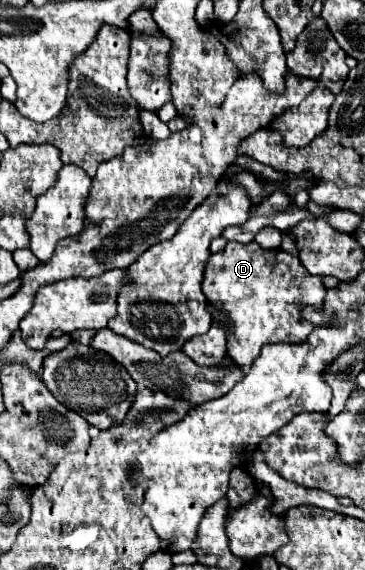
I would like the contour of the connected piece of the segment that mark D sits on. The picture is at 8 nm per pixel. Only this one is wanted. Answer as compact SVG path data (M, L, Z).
M228 242L220 254L210 254L202 292L208 302L216 302L216 306L228 310L228 316L232 318L232 326L224 328L230 334L228 356L242 368L250 368L264 344L302 342L312 326L300 322L300 306L320 306L324 300L324 284L320 276L304 270L300 260L284 250L264 250L256 242Z

